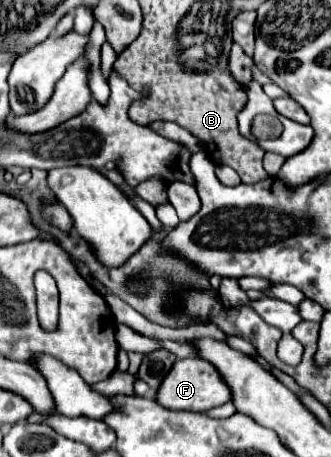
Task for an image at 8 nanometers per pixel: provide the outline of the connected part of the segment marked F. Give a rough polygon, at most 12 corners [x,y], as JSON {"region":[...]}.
{"region":[[178,359],[156,391],[172,411],[206,413],[230,401],[208,361]]}

